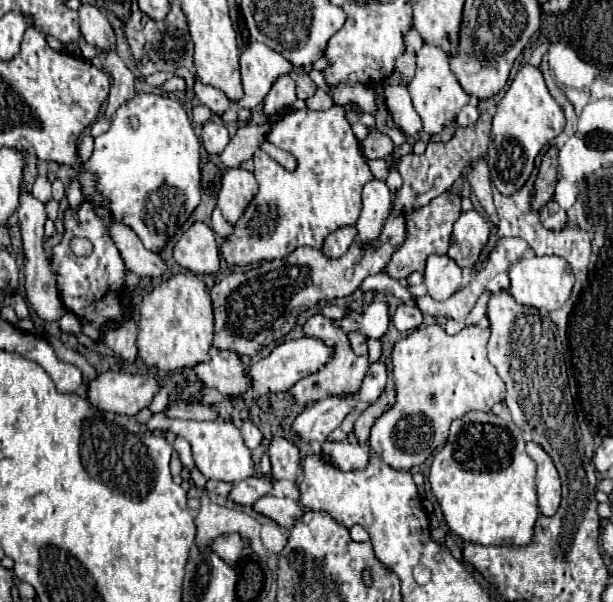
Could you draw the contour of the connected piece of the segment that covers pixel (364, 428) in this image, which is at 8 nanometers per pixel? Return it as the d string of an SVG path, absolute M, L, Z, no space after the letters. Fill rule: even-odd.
M383 394L377 402L373 402L355 422L355 436L359 440L359 444L365 444L369 440L369 432L371 432L371 426L375 424L375 420L389 408L387 404L387 396Z

